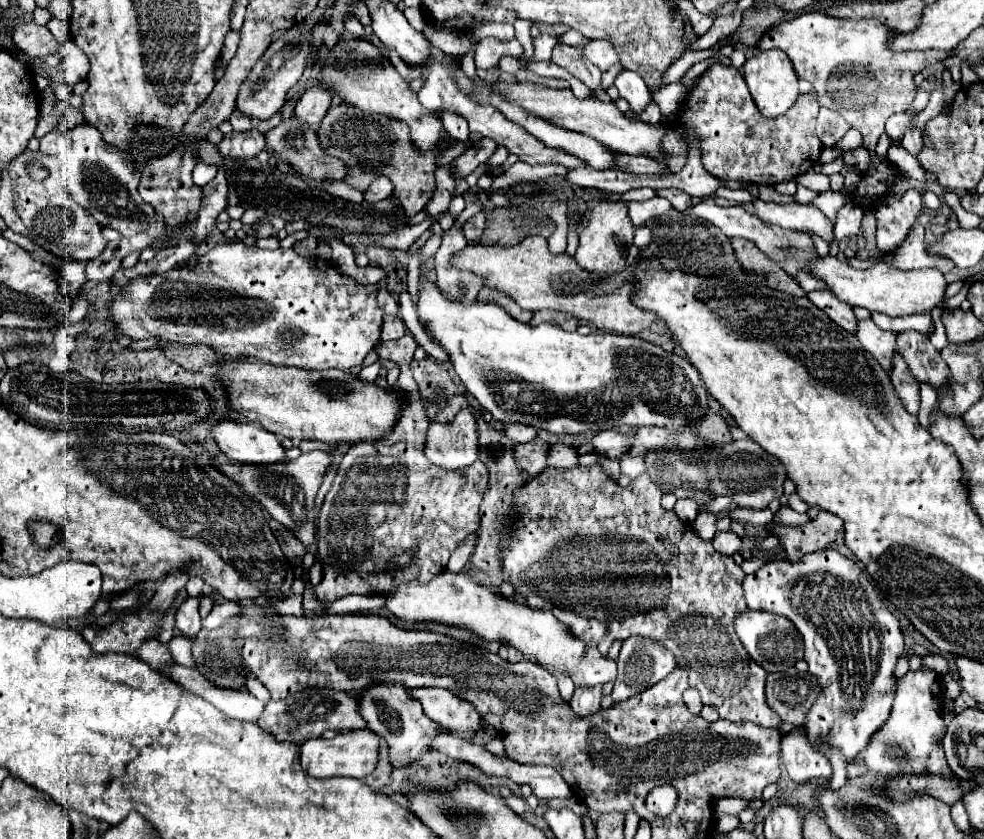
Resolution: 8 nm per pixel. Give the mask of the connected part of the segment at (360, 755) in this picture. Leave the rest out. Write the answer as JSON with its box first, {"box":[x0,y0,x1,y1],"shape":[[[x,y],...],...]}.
{"box":[301,729,379,779],"shape":[[[369,729],[341,733],[333,739],[309,739],[301,745],[301,767],[309,777],[331,779],[331,777],[353,777],[365,779],[377,765],[379,737]]]}

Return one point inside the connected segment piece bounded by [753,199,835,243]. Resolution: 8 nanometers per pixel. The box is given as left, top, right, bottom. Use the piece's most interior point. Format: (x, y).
(794, 216)

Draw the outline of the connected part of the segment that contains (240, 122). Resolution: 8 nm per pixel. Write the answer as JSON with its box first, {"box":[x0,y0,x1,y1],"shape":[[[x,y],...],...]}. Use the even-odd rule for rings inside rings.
{"box":[229,111,253,133],"shape":[[[237,111],[231,115],[229,123],[231,123],[233,131],[237,131],[237,133],[247,133],[247,131],[253,131],[253,121],[251,121],[251,119],[247,119],[245,115],[239,115]]]}

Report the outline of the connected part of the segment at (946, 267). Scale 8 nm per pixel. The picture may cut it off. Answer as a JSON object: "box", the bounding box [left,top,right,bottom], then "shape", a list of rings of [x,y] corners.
{"box":[883,225,955,273],"shape":[[[913,225],[911,233],[907,235],[907,241],[903,241],[903,245],[895,249],[895,253],[887,253],[887,257],[883,257],[883,263],[895,265],[895,269],[903,269],[903,271],[937,267],[941,273],[947,273],[955,267],[947,259],[941,259],[937,255],[927,255],[923,241],[925,241],[923,225]]]}

